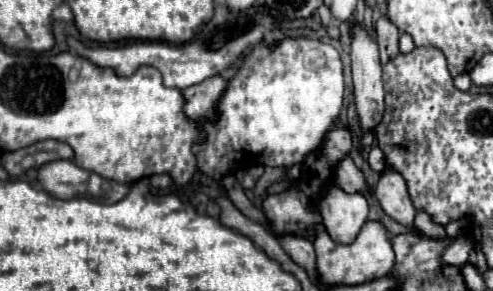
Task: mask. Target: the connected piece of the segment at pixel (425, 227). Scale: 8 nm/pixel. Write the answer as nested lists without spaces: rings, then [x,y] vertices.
[[[419,212],[419,214],[415,216],[415,228],[417,228],[421,234],[425,234],[427,238],[447,238],[445,228],[439,226],[439,224],[435,224],[435,222],[431,220],[431,216],[425,214],[425,212]]]

